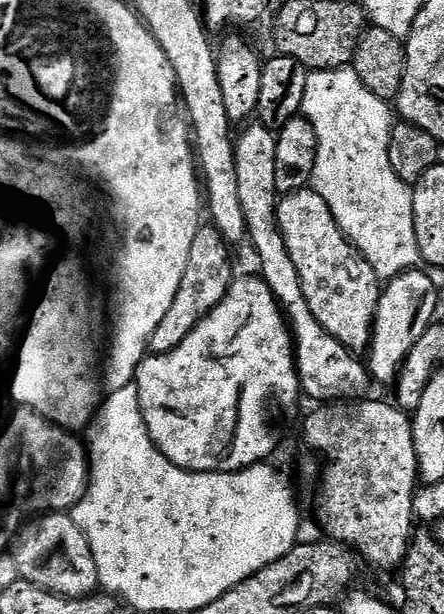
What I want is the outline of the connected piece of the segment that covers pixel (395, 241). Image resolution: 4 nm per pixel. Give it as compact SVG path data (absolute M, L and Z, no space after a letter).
M351 68L342 70L315 71L314 111L322 125L328 129L328 142L332 151L327 151L326 161L319 171L318 189L320 195L330 204L330 210L338 220L345 234L360 249L364 259L376 269L381 280L399 278L401 274L415 270L421 265L420 240L416 235L416 200L409 183L400 179L397 163L394 161L394 130L392 134L392 110L372 91L359 73Z

